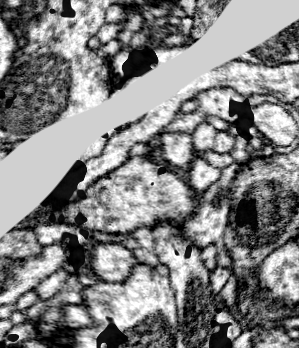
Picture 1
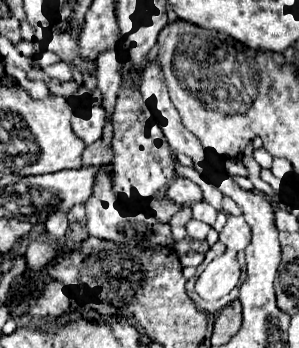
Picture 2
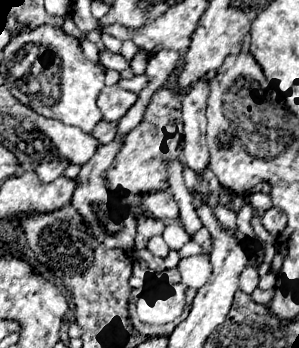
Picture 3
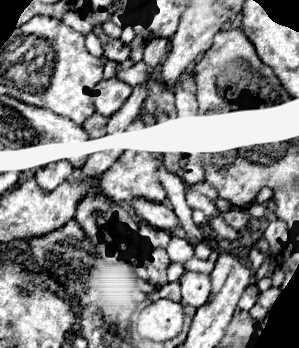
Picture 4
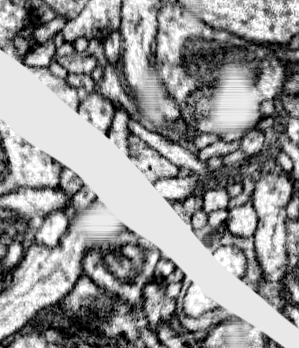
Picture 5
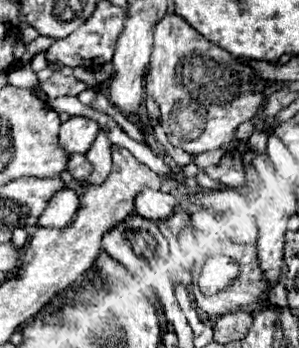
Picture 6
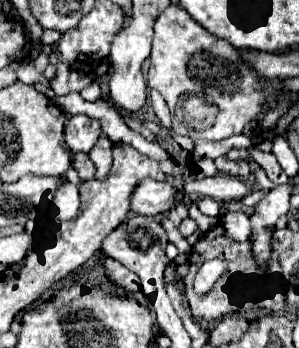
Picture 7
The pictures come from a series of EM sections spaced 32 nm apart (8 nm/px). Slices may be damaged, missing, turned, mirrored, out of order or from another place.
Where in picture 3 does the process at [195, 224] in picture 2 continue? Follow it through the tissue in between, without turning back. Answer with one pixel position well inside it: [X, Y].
[157, 247]

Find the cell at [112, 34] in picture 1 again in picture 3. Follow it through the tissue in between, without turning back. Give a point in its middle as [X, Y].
[262, 202]

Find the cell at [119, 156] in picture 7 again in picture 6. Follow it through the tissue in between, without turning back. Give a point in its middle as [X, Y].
[59, 255]

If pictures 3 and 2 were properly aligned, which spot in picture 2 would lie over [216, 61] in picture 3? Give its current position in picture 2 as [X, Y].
[151, 41]

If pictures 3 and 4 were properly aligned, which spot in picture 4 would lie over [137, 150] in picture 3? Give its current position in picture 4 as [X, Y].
[136, 161]

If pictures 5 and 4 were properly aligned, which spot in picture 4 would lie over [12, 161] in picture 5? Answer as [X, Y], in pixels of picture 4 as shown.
[52, 84]

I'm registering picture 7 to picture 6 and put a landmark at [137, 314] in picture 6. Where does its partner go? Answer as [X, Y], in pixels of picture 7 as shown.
[124, 319]

